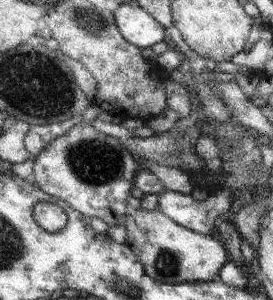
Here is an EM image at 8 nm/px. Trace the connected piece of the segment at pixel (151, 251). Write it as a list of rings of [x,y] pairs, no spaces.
[[[158,208],[151,211],[131,211],[124,227],[127,230],[126,243],[134,248],[134,252],[142,260],[147,275],[163,283],[217,280],[229,259],[229,253],[221,240],[183,227],[183,224],[177,223]]]

